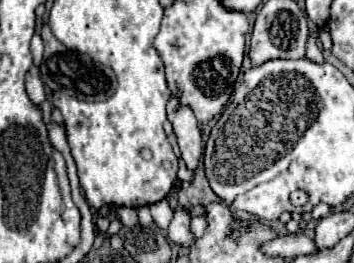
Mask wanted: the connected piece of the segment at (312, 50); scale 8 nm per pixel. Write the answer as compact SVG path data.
M311 32L311 38L309 38L309 44L307 44L307 58L315 64L323 64L325 58L323 58L323 52L321 48L317 46L317 34Z

